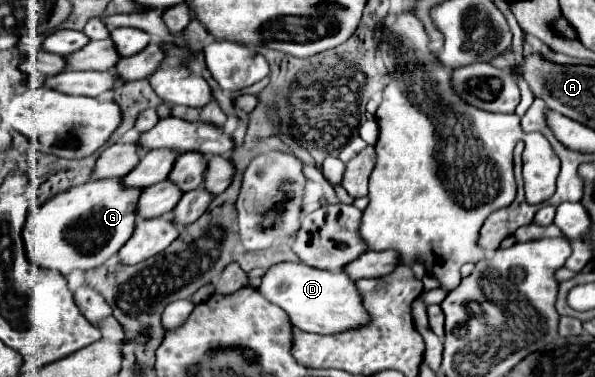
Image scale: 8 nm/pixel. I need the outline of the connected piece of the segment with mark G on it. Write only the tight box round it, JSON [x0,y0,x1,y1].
[23,179,139,275]

